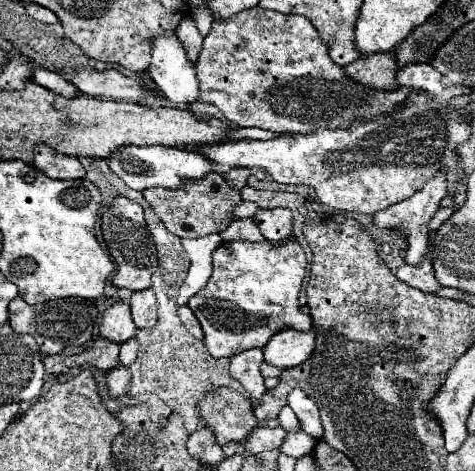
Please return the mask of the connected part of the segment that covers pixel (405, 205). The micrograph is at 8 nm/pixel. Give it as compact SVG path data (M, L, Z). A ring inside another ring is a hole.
M439 170L435 172L435 176L431 180L425 182L425 186L413 194L411 198L395 204L395 206L389 206L387 210L383 212L377 212L373 216L373 224L377 228L397 228L397 230L403 230L403 236L407 238L409 242L409 248L407 248L407 256L405 256L405 262L407 264L419 264L425 254L427 254L427 242L429 242L429 220L435 216L435 212L439 210L439 204L441 200L447 196L447 170Z

